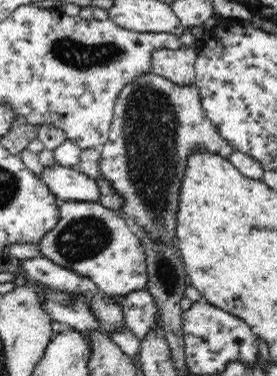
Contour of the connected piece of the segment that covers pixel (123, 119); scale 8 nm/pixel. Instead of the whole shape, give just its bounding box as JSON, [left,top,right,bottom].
[100,72,236,246]

